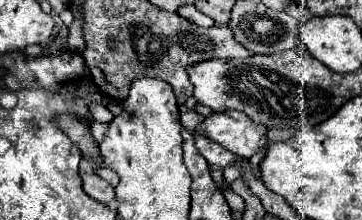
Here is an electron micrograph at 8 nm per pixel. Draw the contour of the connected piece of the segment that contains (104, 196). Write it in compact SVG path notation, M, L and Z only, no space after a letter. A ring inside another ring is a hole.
M85 173L81 175L83 179L83 189L93 197L93 199L99 199L101 203L111 203L115 199L115 189L105 181L101 179L99 175L95 173Z

